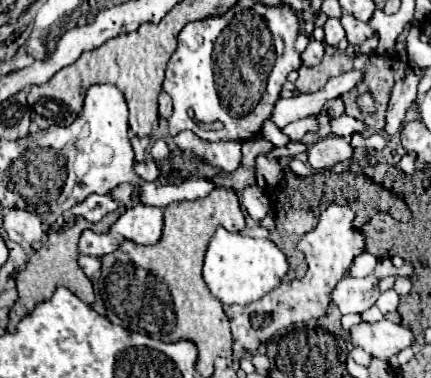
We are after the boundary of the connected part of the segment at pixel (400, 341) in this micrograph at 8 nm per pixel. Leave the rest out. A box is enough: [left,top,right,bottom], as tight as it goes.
[348,320,414,362]

